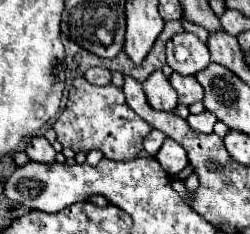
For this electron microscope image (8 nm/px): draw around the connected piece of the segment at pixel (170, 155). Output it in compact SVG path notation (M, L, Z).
M166 138L166 140L164 140L162 148L160 148L158 154L156 154L156 160L160 162L160 166L162 166L170 176L178 174L180 170L184 170L184 168L188 166L186 150L184 150L178 142L174 142L172 138Z

